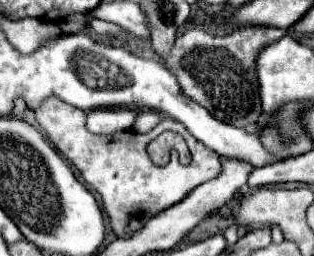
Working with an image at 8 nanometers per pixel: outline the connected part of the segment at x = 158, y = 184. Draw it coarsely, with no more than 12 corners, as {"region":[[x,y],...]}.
{"region":[[47,99],[35,119],[99,191],[117,237],[217,177],[219,155],[187,129],[193,157],[160,167],[153,141],[93,135],[85,112]]}

